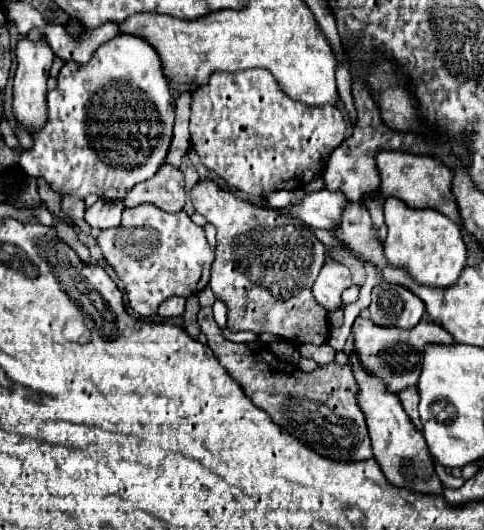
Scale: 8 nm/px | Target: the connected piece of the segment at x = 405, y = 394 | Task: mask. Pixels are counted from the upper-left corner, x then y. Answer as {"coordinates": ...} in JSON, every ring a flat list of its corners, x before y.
{"coordinates":[[413,386,413,388,405,388,405,390,403,390,401,394,397,394,397,396,399,396,399,400,401,400,403,410,405,410,407,416,411,418,411,422,415,424,415,428,421,430,423,424,421,424,421,420,419,420,419,412,417,412,417,402,419,402,417,388,415,388,415,386]]}

